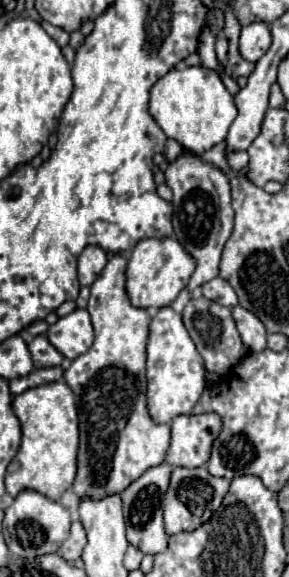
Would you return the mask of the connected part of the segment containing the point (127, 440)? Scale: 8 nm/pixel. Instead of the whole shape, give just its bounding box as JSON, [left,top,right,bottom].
[64,255,170,499]

